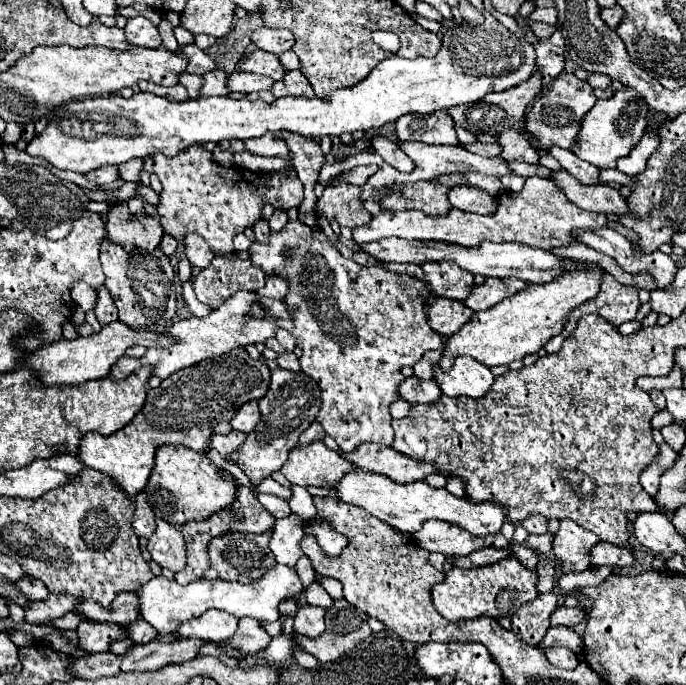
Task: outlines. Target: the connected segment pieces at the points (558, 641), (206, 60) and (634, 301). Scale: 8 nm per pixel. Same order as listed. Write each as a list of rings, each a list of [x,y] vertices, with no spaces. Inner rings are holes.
[[[549,627],[547,633],[545,633],[545,637],[543,637],[543,641],[541,641],[541,645],[543,647],[561,645],[561,647],[571,649],[573,653],[581,653],[583,639],[571,627]]]
[[[185,45],[185,47],[179,47],[179,53],[183,53],[183,55],[189,57],[187,73],[203,75],[203,73],[209,73],[209,71],[215,71],[215,69],[217,69],[217,63],[215,63],[207,53],[203,53],[197,45]]]
[[[605,273],[603,275],[603,287],[601,287],[597,299],[587,301],[585,305],[577,307],[571,313],[571,319],[569,319],[567,327],[563,329],[563,333],[557,335],[557,337],[553,337],[553,339],[549,339],[545,343],[545,351],[547,353],[559,353],[561,343],[573,333],[579,317],[583,317],[587,313],[595,313],[595,315],[603,317],[613,327],[619,327],[625,321],[633,321],[635,315],[637,315],[637,311],[639,311],[639,307],[641,307],[641,301],[639,301],[637,293],[639,291],[635,291],[635,287],[621,285],[621,283],[615,281],[613,275]]]

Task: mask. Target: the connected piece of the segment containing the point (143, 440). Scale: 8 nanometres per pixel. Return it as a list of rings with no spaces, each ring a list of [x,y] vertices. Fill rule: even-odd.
[[[235,349],[219,359],[201,361],[199,365],[181,369],[171,377],[163,379],[157,389],[147,393],[143,409],[133,417],[129,425],[113,435],[87,433],[79,447],[77,457],[85,467],[95,469],[113,479],[127,495],[135,497],[147,485],[147,477],[153,469],[155,449],[159,445],[183,445],[199,453],[205,453],[211,441],[211,427],[219,421],[229,421],[237,409],[247,401],[261,399],[269,389],[269,369],[263,361],[255,361],[245,349]],[[205,393],[203,403],[199,395]]]

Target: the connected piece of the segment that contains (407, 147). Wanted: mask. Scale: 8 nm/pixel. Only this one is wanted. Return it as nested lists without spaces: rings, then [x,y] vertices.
[[[399,141],[399,149],[405,151],[415,163],[417,169],[413,173],[399,173],[393,169],[393,181],[391,183],[415,183],[415,181],[423,181],[423,179],[433,179],[437,175],[443,173],[467,173],[467,171],[479,171],[483,175],[491,175],[491,177],[503,177],[509,171],[507,163],[501,157],[493,157],[493,159],[485,159],[479,155],[473,155],[469,151],[465,151],[461,145],[457,147],[439,147],[439,145],[423,145],[423,143],[401,143]]]

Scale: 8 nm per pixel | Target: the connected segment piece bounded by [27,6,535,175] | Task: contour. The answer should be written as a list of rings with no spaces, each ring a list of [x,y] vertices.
[[[483,6],[485,23],[455,23],[451,29],[441,31],[441,49],[437,57],[417,57],[417,59],[403,59],[393,55],[391,59],[381,61],[363,81],[353,87],[337,89],[329,93],[325,99],[313,97],[281,97],[275,103],[265,103],[261,99],[231,99],[231,97],[201,97],[189,101],[167,101],[163,97],[151,93],[135,93],[131,99],[121,95],[111,97],[89,97],[87,101],[71,101],[65,105],[73,117],[79,115],[79,137],[67,135],[61,131],[59,121],[49,123],[41,135],[37,135],[29,145],[27,153],[35,157],[43,157],[57,169],[71,169],[75,173],[89,173],[103,165],[121,165],[135,157],[147,157],[155,153],[163,153],[167,157],[177,155],[179,151],[187,149],[193,143],[219,143],[231,139],[253,139],[261,137],[267,131],[291,131],[309,139],[317,139],[323,135],[339,137],[341,133],[353,131],[371,131],[383,127],[389,121],[397,121],[405,113],[433,113],[439,109],[451,109],[455,105],[469,105],[477,103],[491,91],[505,91],[513,85],[527,81],[527,77],[535,71],[535,49],[531,43],[515,37],[505,25],[501,25]]]

